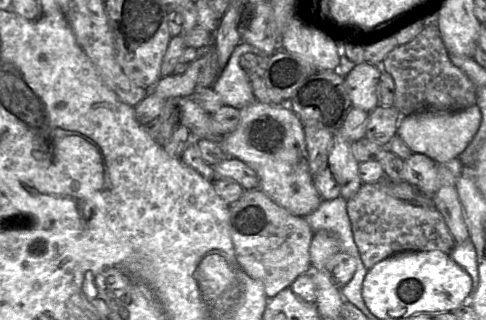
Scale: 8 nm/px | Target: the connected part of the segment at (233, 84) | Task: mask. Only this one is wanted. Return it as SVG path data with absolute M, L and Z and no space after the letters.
M242 40L232 51L225 68L212 86L222 97L224 105L238 109L256 100L247 73L240 65L240 58L246 53L270 56L264 55L259 49Z

